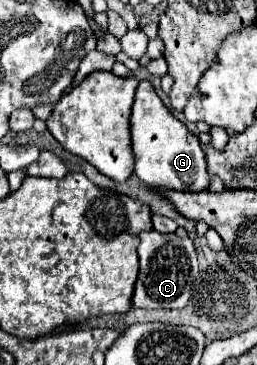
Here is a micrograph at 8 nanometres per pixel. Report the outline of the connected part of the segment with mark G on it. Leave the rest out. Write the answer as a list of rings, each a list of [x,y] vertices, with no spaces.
[[[141,81],[137,87],[131,115],[131,137],[135,175],[145,185],[177,191],[205,191],[209,187],[211,175],[207,171],[207,159],[199,137],[193,137],[191,131],[169,113],[149,81]]]

